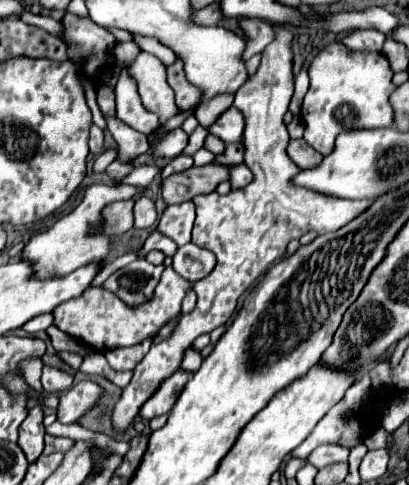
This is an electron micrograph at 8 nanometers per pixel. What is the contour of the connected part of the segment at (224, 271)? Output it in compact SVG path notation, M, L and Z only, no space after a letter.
M272 24L272 28L276 32L272 44L264 48L256 74L244 84L244 88L240 88L240 92L236 92L234 100L234 106L246 118L242 138L242 142L246 144L244 162L252 170L254 180L246 188L232 190L226 196L210 192L192 200L196 206L192 244L214 252L218 264L208 278L202 278L192 286L198 294L196 308L188 316L180 318L174 336L152 344L150 352L134 368L130 384L122 390L122 396L114 406L112 428L116 432L124 432L140 412L142 404L158 390L158 386L168 376L172 376L180 368L186 348L190 348L190 344L200 334L210 334L214 328L230 320L236 310L238 298L268 270L268 266L274 264L274 260L284 256L286 244L292 238L300 238L308 230L316 230L318 234L336 232L370 206L370 200L344 200L336 196L326 196L320 192L310 192L308 188L300 188L292 182L294 176L300 174L300 168L292 164L286 154L290 136L282 118L294 92L294 34L280 24Z

